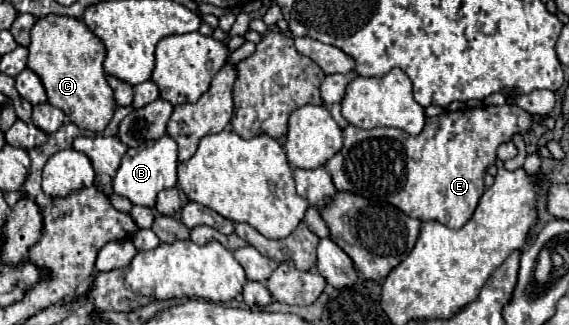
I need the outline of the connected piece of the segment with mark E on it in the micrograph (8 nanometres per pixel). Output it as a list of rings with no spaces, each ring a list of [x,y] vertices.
[[[507,102],[503,106],[481,106],[471,110],[443,112],[439,116],[427,118],[425,128],[419,136],[409,136],[399,128],[371,128],[361,130],[357,126],[347,126],[343,130],[343,150],[339,150],[327,164],[333,184],[337,190],[349,190],[353,194],[361,194],[369,200],[383,200],[411,218],[421,222],[435,220],[447,228],[461,228],[473,216],[483,192],[485,192],[485,174],[487,168],[497,160],[497,148],[503,142],[511,142],[515,134],[531,132],[533,116],[521,110],[517,104]]]

